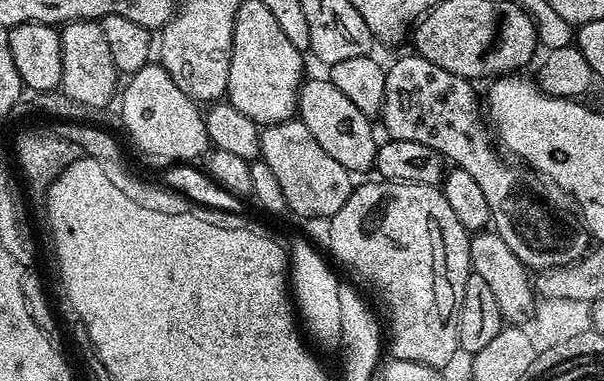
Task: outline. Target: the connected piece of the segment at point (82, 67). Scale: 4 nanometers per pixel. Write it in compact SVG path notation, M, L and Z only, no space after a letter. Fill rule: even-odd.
M72 20L70 24L62 25L59 40L63 67L61 85L63 95L93 110L105 107L114 96L116 99L117 89L121 84L121 73L117 70L113 62L113 54L105 42L105 30L102 23L93 20ZM115 87L117 87L116 92Z

